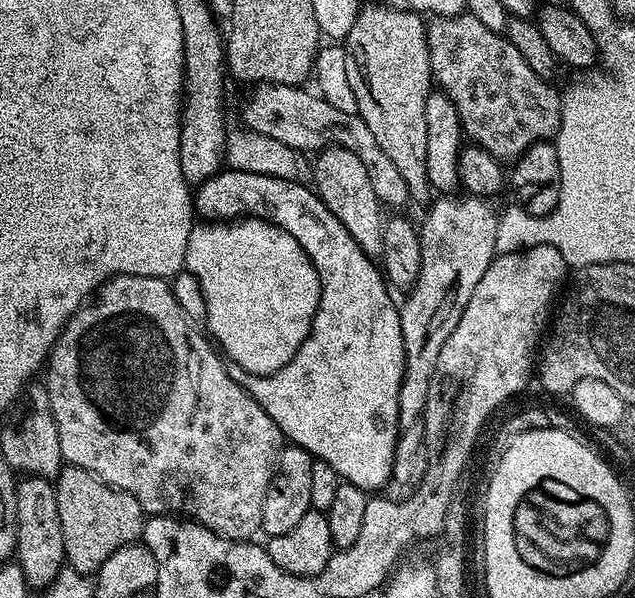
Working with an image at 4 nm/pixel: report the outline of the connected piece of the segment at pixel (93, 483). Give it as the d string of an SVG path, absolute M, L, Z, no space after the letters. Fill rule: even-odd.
M65 465L54 480L58 521L62 521L62 545L67 566L79 575L95 576L96 572L118 549L129 547L144 534L146 512L134 496L111 487L91 471Z

